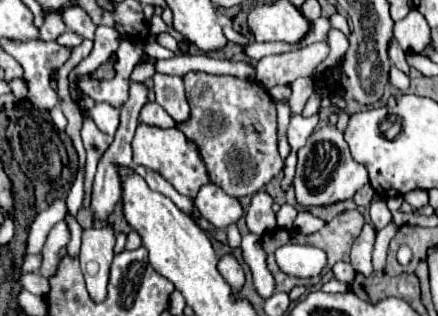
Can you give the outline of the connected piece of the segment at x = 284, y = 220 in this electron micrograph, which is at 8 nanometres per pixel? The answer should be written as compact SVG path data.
M284 204L276 213L277 227L280 229L292 230L293 222L298 211L291 205Z

